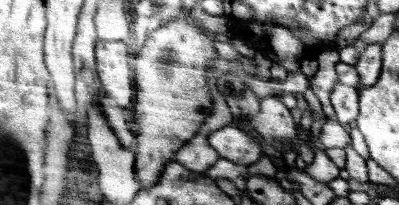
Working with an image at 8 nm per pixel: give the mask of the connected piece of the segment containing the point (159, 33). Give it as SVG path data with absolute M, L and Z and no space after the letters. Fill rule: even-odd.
M184 17L172 18L168 22L162 23L156 28L148 40L137 50L134 50L133 74L137 76L136 85L136 102L133 104L132 112L135 108L140 110L138 119L138 131L136 135L136 152L135 158L136 176L140 180L140 188L154 186L159 182L163 170L167 164L175 160L175 154L184 146L206 122L206 118L212 114L212 96L208 90L207 70L217 57L214 48L216 34L204 30L202 33L201 22L188 22ZM169 61L170 66L164 68L163 62Z

